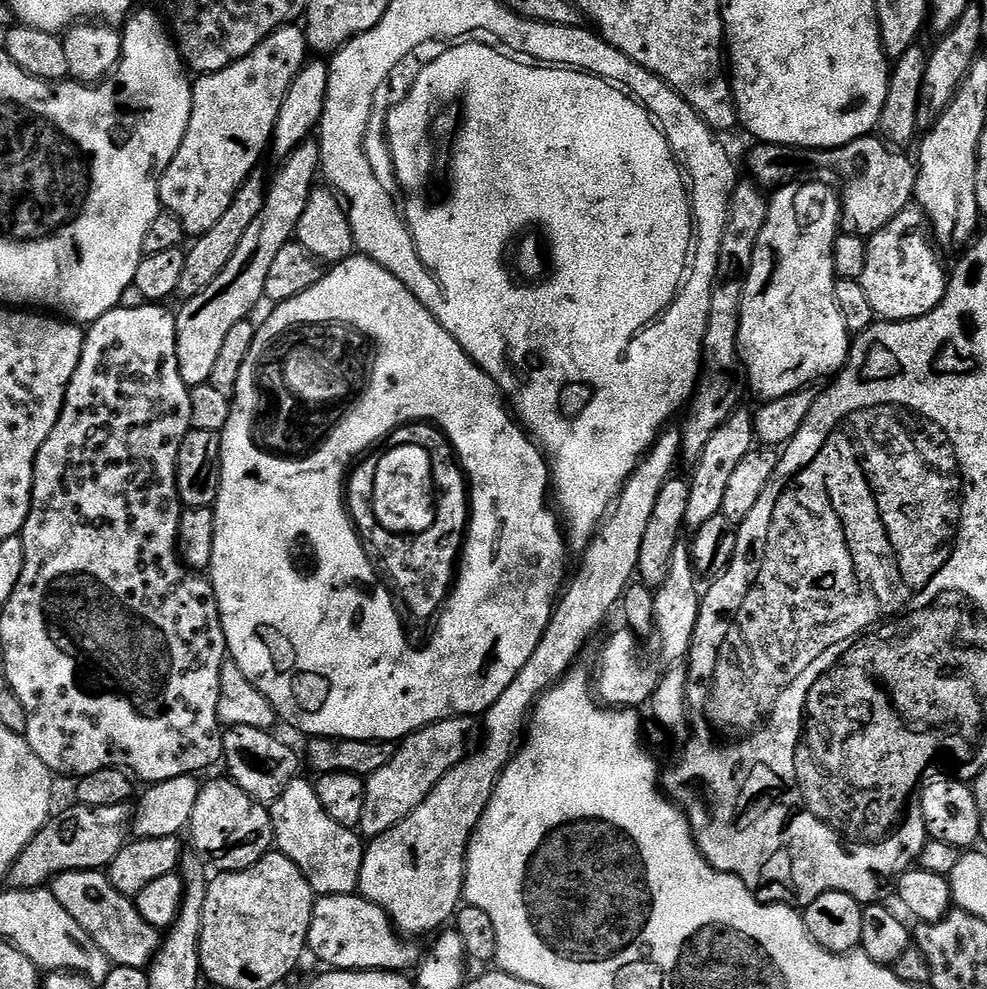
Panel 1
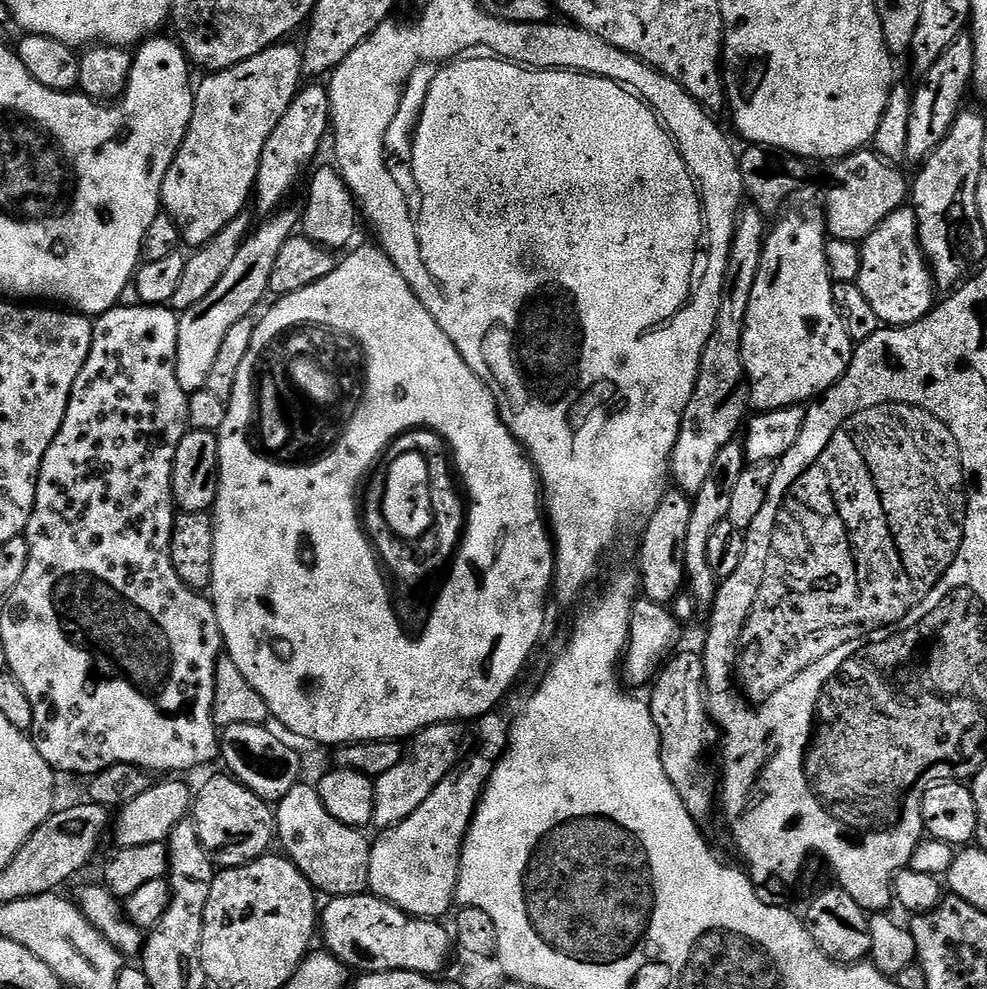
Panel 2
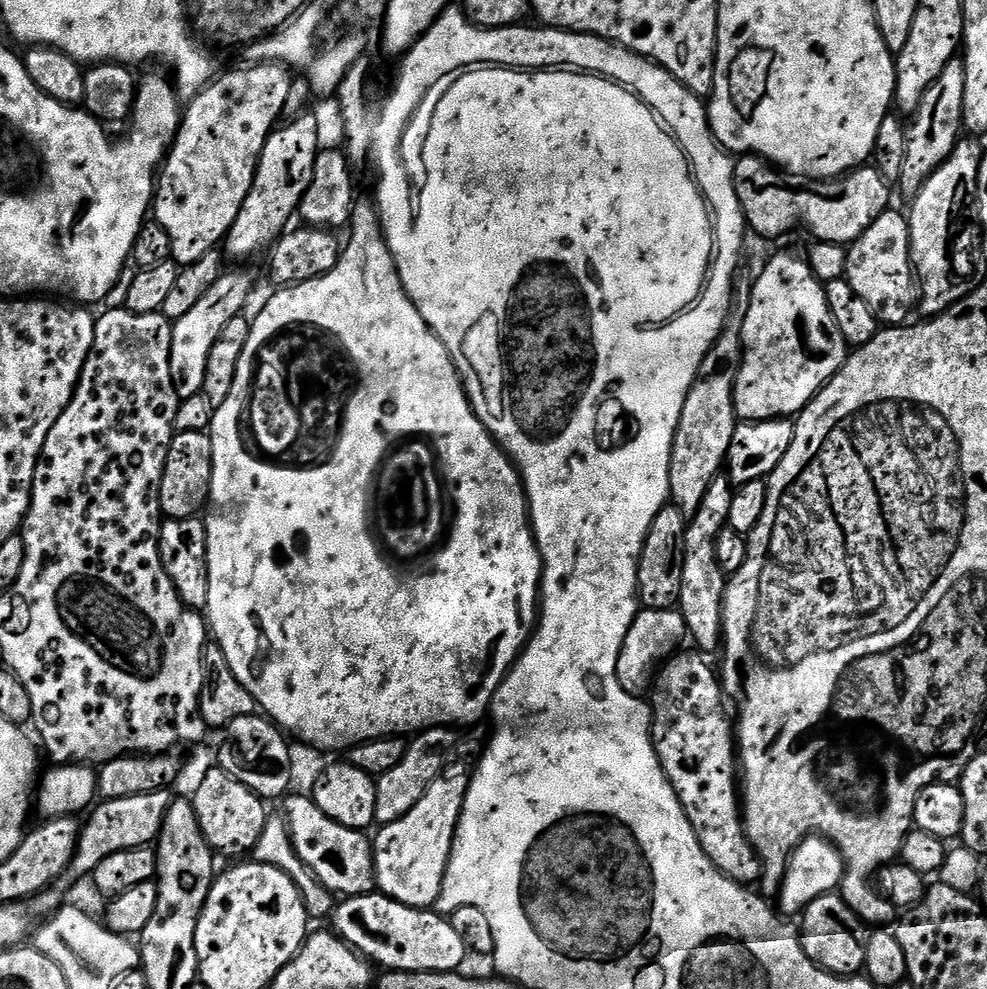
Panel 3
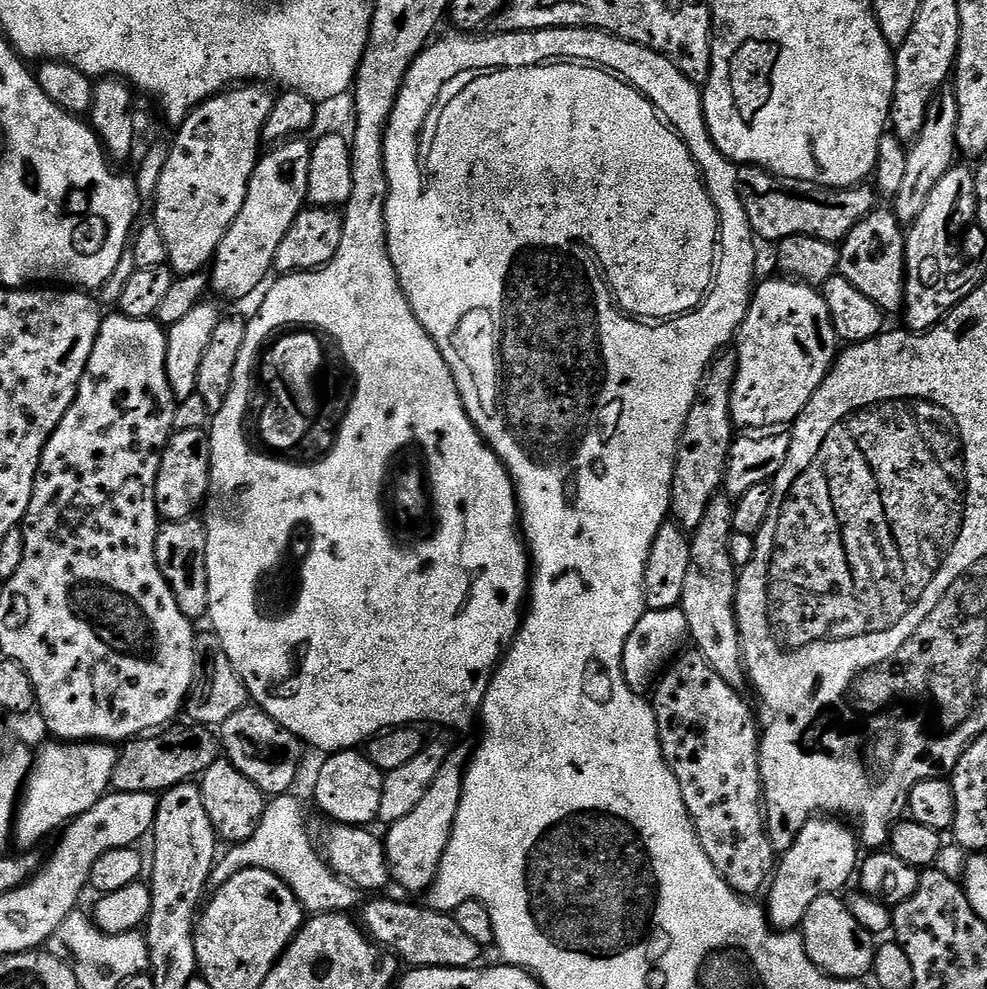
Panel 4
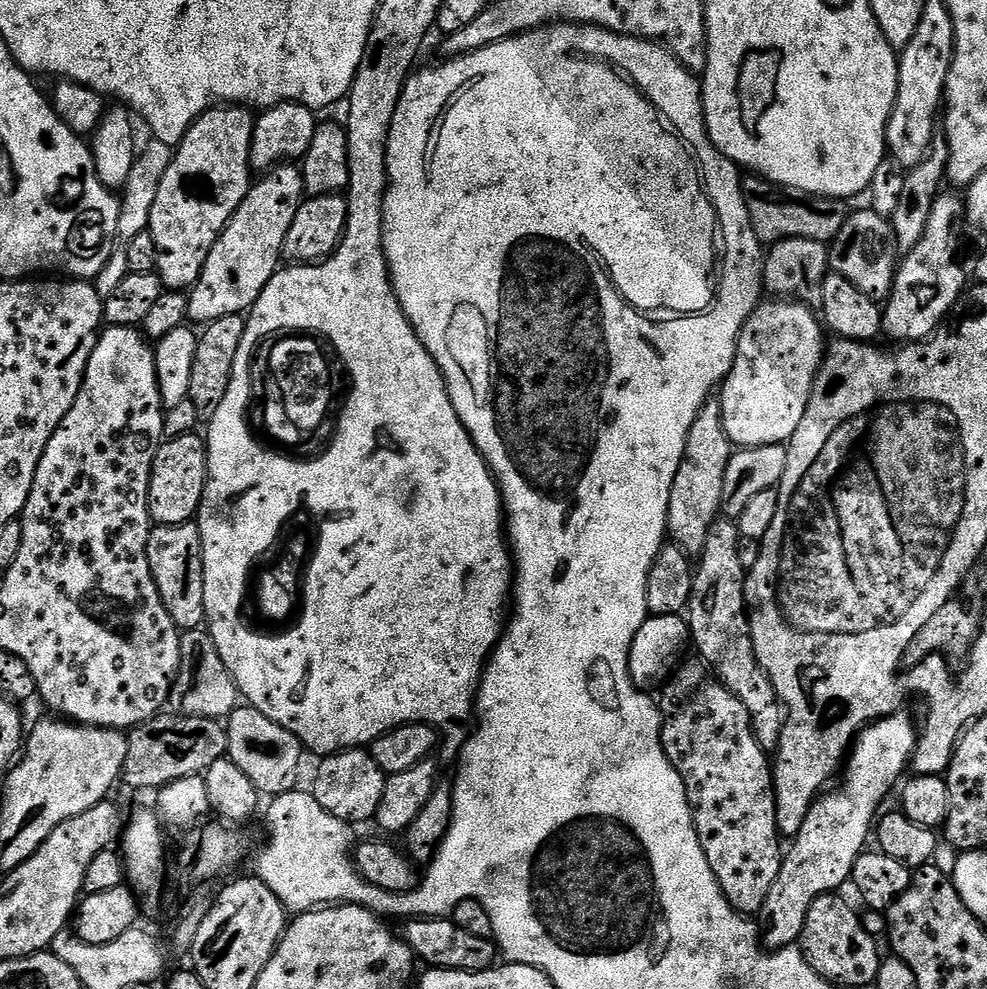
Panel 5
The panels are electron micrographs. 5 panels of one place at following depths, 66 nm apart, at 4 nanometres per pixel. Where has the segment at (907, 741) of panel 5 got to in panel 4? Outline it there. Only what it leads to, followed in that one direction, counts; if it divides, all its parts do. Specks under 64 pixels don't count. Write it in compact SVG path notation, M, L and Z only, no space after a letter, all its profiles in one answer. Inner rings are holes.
M836 818L808 820L792 845L779 857L774 869L770 887L766 892L769 924L777 932L799 929L806 918L806 910L810 910L811 904L818 902L818 898L843 893L848 879L857 875L861 856L857 833L847 823Z

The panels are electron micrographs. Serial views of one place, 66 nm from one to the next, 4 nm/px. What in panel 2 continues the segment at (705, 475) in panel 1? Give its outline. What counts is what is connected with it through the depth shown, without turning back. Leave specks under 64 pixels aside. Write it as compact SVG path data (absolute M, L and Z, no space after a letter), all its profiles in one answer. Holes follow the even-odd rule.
M733 442L722 446L718 458L714 458L714 470L710 470L710 478L702 485L702 490L692 500L690 526L686 533L686 554L684 555L684 578L687 595L691 596L697 605L711 605L716 599L718 577L714 565L708 558L710 550L710 534L718 530L718 526L727 521L730 514L730 501L734 495L734 485L744 473L746 461L744 459L743 443Z

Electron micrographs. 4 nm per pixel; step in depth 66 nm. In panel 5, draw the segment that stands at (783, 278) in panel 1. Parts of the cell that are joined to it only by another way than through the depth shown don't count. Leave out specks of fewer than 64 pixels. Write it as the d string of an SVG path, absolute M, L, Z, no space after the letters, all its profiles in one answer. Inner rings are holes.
M787 298L762 302L750 314L736 343L736 356L718 388L722 426L736 448L784 444L806 414L826 347L822 320L809 305Z

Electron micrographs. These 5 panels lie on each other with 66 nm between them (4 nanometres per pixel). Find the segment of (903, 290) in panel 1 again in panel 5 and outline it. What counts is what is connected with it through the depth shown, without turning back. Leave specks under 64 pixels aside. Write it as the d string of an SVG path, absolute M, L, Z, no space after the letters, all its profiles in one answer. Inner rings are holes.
M864 206L861 212L849 211L846 222L842 222L842 230L838 230L836 237L828 244L828 267L842 274L842 278L847 278L852 285L858 286L862 294L877 302L887 301L892 292L892 283L896 281L898 267L891 219L880 216L868 206Z

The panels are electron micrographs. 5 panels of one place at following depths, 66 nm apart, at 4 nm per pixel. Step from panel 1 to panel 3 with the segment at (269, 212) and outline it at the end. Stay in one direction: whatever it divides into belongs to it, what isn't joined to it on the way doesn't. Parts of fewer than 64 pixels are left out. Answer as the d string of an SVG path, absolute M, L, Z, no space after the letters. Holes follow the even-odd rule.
M228 270L218 278L218 282L214 282L214 286L210 286L210 290L206 290L205 296L183 318L174 321L170 342L170 378L174 378L174 390L181 400L194 398L194 394L204 391L210 349L213 348L218 334L222 334L226 322L245 311L244 307L251 296L251 274Z

